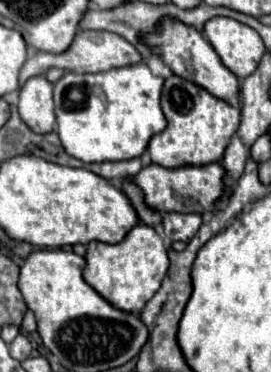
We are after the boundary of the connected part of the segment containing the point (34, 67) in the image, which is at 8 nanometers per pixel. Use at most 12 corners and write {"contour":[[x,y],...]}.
{"contour":[[78,31],[60,55],[38,51],[20,87],[50,67],[96,73],[142,63],[124,37]]}

